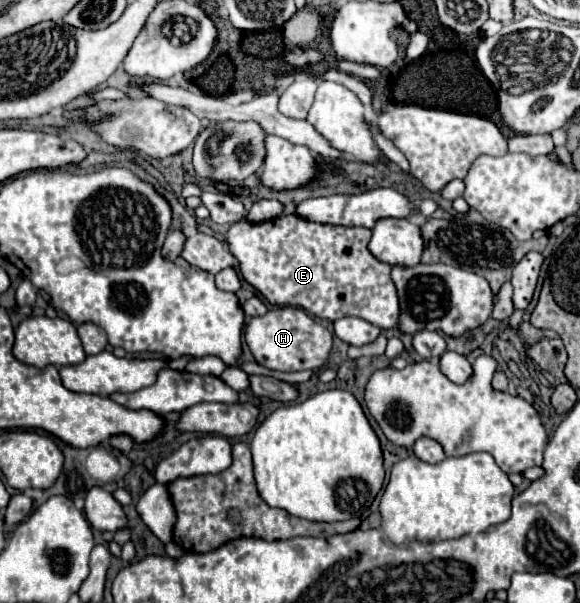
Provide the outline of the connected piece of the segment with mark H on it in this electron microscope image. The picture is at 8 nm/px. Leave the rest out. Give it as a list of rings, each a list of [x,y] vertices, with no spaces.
[[[271,307],[263,317],[253,317],[245,325],[245,343],[255,361],[273,371],[303,371],[319,369],[333,345],[331,333],[311,319],[299,307]]]

